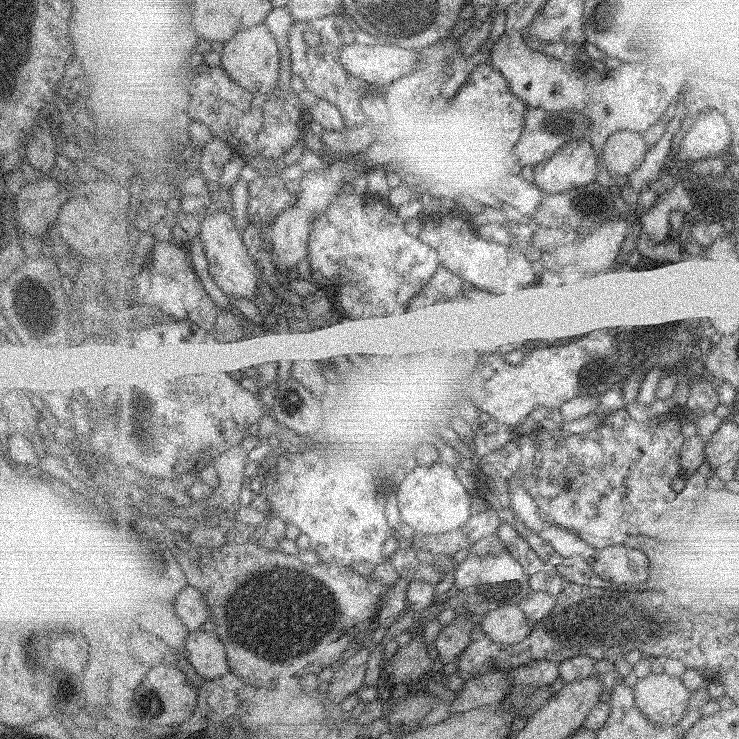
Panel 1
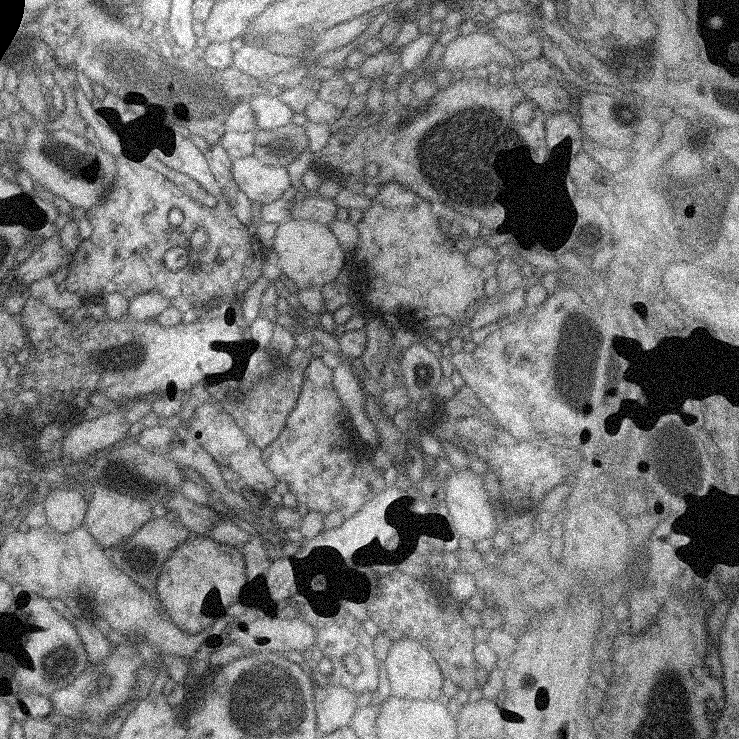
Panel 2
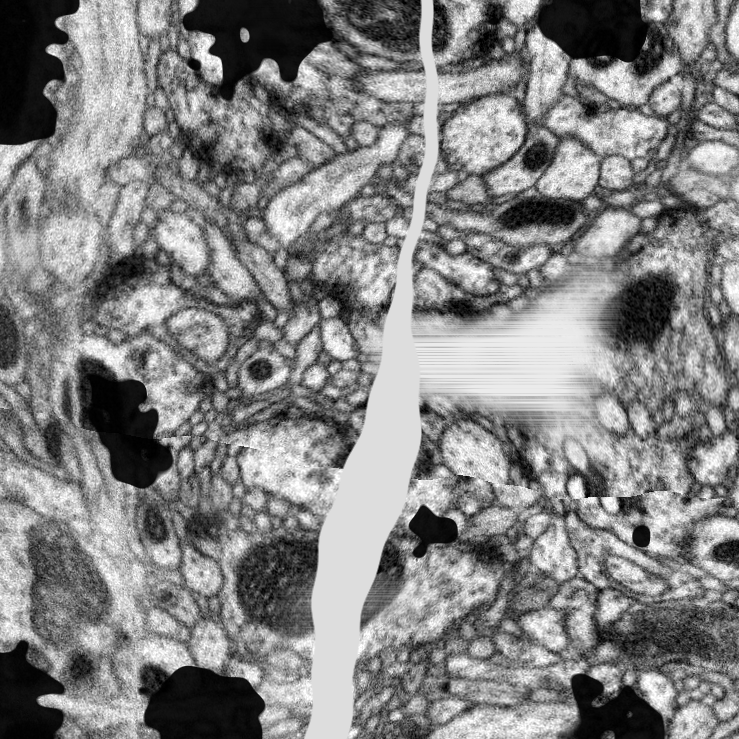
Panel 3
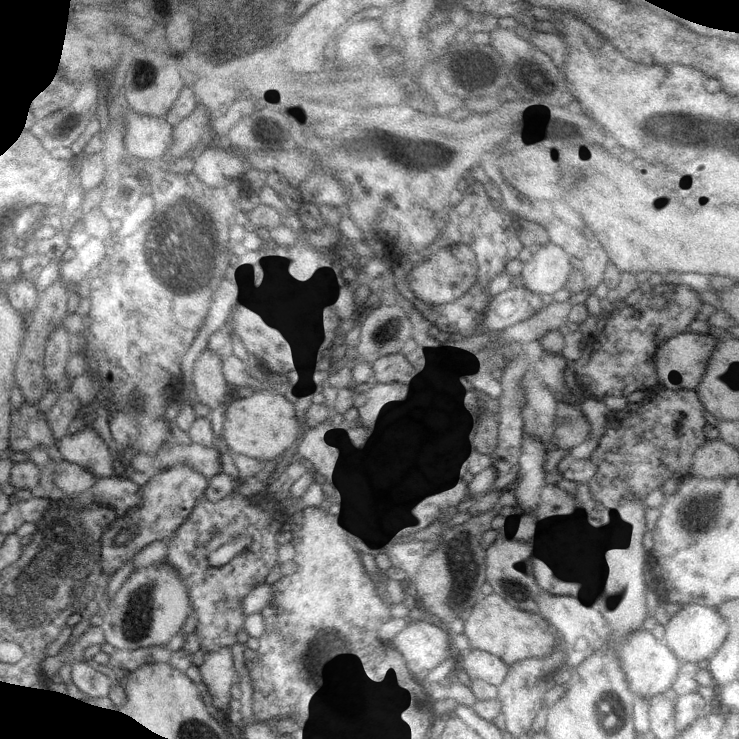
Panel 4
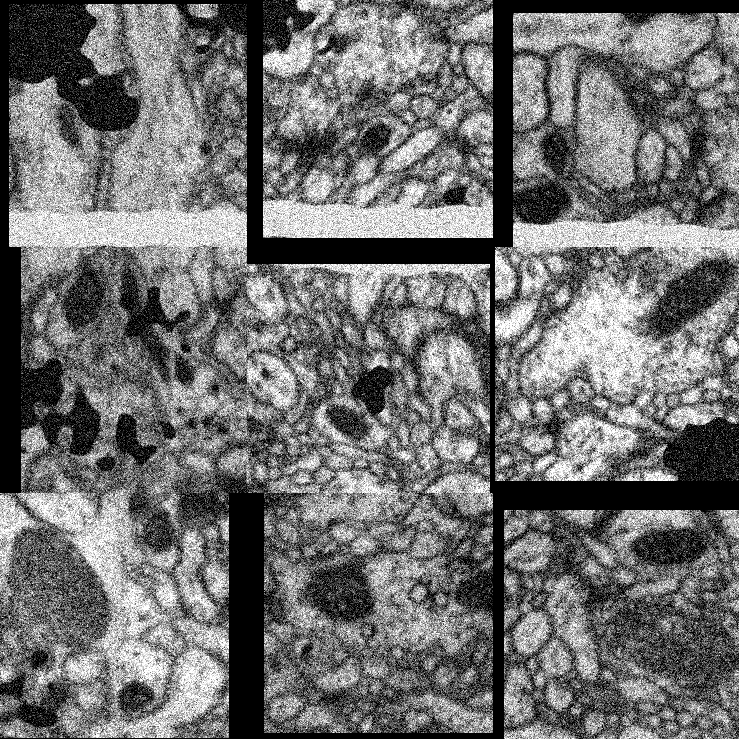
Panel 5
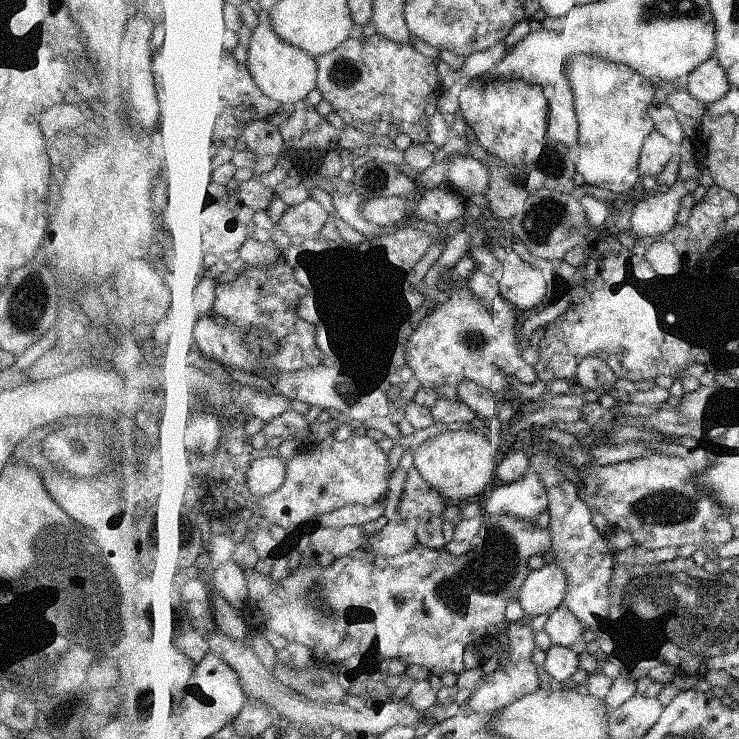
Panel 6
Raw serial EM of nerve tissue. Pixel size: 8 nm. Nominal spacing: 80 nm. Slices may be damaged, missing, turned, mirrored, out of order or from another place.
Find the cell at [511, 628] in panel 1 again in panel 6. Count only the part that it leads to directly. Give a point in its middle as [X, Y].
[545, 589]

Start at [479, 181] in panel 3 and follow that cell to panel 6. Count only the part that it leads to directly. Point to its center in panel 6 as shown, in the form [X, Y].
[470, 177]

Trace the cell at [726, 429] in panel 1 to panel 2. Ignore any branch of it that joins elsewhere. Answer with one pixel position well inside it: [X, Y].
[46, 259]

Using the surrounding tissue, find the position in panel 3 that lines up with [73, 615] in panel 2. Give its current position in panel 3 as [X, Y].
[594, 97]

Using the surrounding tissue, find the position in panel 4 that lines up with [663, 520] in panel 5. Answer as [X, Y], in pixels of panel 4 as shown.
[166, 604]

